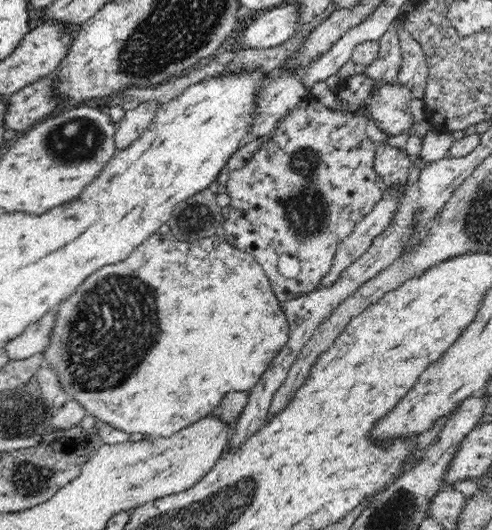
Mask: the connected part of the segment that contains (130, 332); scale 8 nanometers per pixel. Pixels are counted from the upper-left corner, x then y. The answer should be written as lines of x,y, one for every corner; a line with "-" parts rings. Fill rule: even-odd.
153,233
145,242
130,252
125,260
105,265
94,272
74,292
69,300
57,307
56,321
50,343
44,350
43,365
52,366
60,374
60,385
68,397
79,401
87,414
95,416
103,424
110,424
127,434
149,434
152,438
171,436
197,422
205,415
211,415
228,392
247,392
259,382
269,364
288,343
290,324
285,316
282,302
275,297
269,277
262,266
249,253
239,250
230,242
213,236
196,241
180,241
171,233

